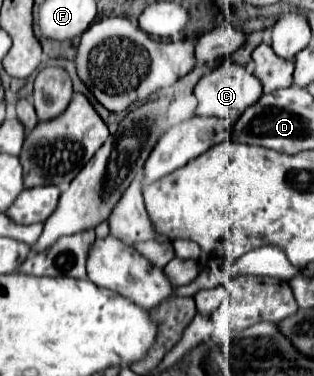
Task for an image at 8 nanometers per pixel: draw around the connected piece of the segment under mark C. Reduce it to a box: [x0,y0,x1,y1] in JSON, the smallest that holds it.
[194,59,262,121]

